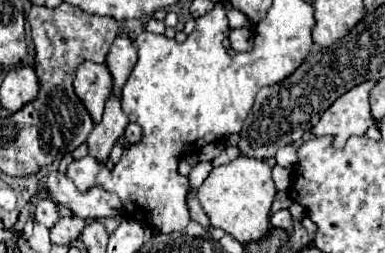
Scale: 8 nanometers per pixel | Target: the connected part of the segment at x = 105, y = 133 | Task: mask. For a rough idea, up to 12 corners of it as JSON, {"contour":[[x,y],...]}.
{"contour":[[115,95],[87,137],[89,155],[107,163],[129,125]]}

